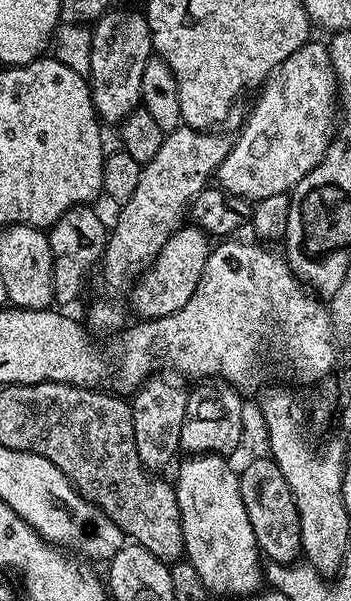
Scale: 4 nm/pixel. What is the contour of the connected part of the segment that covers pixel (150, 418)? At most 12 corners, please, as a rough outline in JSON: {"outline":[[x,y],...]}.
{"outline":[[158,375],[130,401],[148,471],[180,453],[188,393]]}

